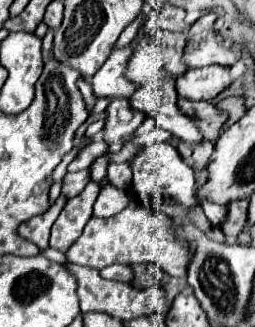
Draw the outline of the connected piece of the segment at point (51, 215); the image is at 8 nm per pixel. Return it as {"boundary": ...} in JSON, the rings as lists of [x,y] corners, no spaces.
{"boundary":[[[61,194],[55,204],[45,212],[30,220],[23,222],[18,228],[18,234],[26,240],[30,240],[41,250],[49,247],[50,230],[66,204],[66,198]]]}

